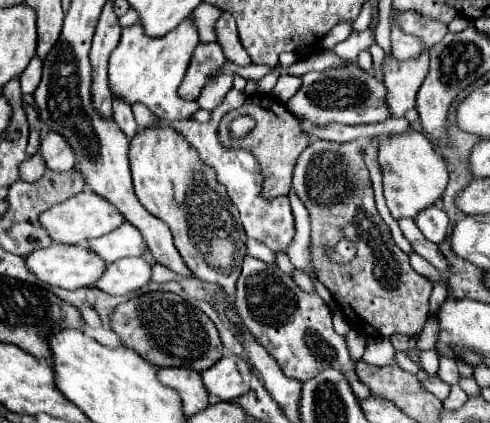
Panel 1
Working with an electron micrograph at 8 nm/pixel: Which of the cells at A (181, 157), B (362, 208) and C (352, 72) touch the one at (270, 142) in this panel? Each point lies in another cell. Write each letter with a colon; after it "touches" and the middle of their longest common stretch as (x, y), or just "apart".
A: apart
B: touches (296, 163)
C: touches (290, 111)

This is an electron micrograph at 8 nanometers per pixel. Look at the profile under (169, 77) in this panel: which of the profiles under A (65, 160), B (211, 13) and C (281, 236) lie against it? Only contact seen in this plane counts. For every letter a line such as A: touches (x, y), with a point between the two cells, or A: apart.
A: apart
B: touches (197, 28)
C: touches (182, 120)

